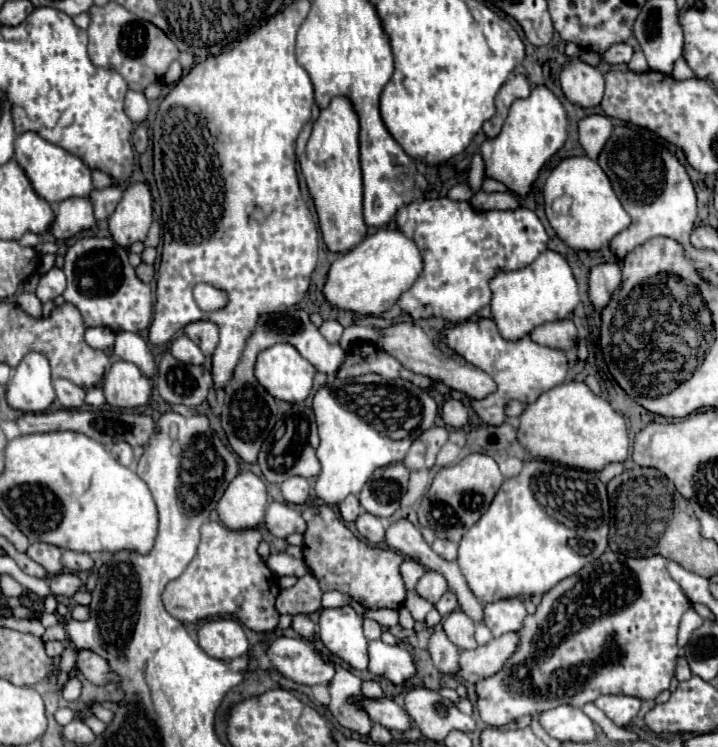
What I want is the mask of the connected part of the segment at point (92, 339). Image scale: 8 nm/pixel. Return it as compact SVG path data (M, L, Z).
M90 328L86 332L86 342L92 346L92 348L98 348L98 350L106 350L106 348L112 348L116 340L116 334L110 330L110 328Z

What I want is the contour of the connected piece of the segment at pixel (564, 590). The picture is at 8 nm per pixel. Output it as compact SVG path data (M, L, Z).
M606 550L604 556L600 556L598 560L594 560L592 564L584 566L576 576L568 576L564 580L560 580L560 584L556 584L554 588L550 588L544 596L542 596L542 602L536 606L536 612L534 614L528 614L524 618L524 624L520 628L518 634L518 648L516 652L506 660L504 668L500 668L500 672L480 680L476 684L476 692L478 692L478 710L480 710L480 716L486 724L490 726L502 726L502 724L510 724L514 722L516 718L520 716L526 716L526 714L534 714L534 712L542 712L542 710L550 710L550 708L556 708L560 704L572 704L572 706L578 706L582 708L584 704L588 702L594 702L598 696L602 694L624 694L624 696L634 696L638 700L654 700L660 692L668 690L670 686L670 680L674 676L674 670L676 670L676 660L678 660L678 644L676 644L676 634L678 634L678 624L680 624L680 618L682 614L690 608L690 600L686 598L686 594L682 592L680 584L672 580L672 576L668 574L666 570L666 558L662 556L650 556L650 558L630 558L626 554L620 554L620 552L612 552L612 550Z

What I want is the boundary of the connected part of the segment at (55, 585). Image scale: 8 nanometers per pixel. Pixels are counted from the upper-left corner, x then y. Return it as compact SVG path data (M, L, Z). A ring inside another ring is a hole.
M60 572L50 578L50 590L56 596L72 598L80 586L82 586L82 580L72 572Z

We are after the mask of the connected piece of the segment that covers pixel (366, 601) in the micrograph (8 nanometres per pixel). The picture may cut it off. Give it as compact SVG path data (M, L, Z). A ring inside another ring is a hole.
M308 506L302 512L306 520L304 532L304 562L308 564L312 576L318 580L324 592L338 590L366 608L392 608L398 610L406 600L406 588L400 574L400 564L404 556L394 550L374 548L364 540L356 538L336 516L336 512L322 506Z

